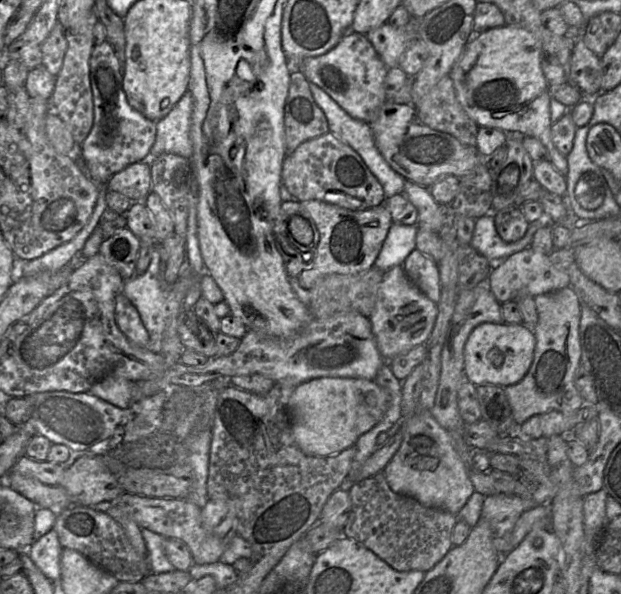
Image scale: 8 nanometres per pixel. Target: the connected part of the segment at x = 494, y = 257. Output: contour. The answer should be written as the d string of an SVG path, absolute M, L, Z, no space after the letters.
M487 212L476 219L474 231L469 245L486 257L492 264L500 264L510 255L530 247L536 230L545 225L553 224L549 219L538 219L529 224L525 235L516 242L507 243L501 239L495 228L495 213Z

